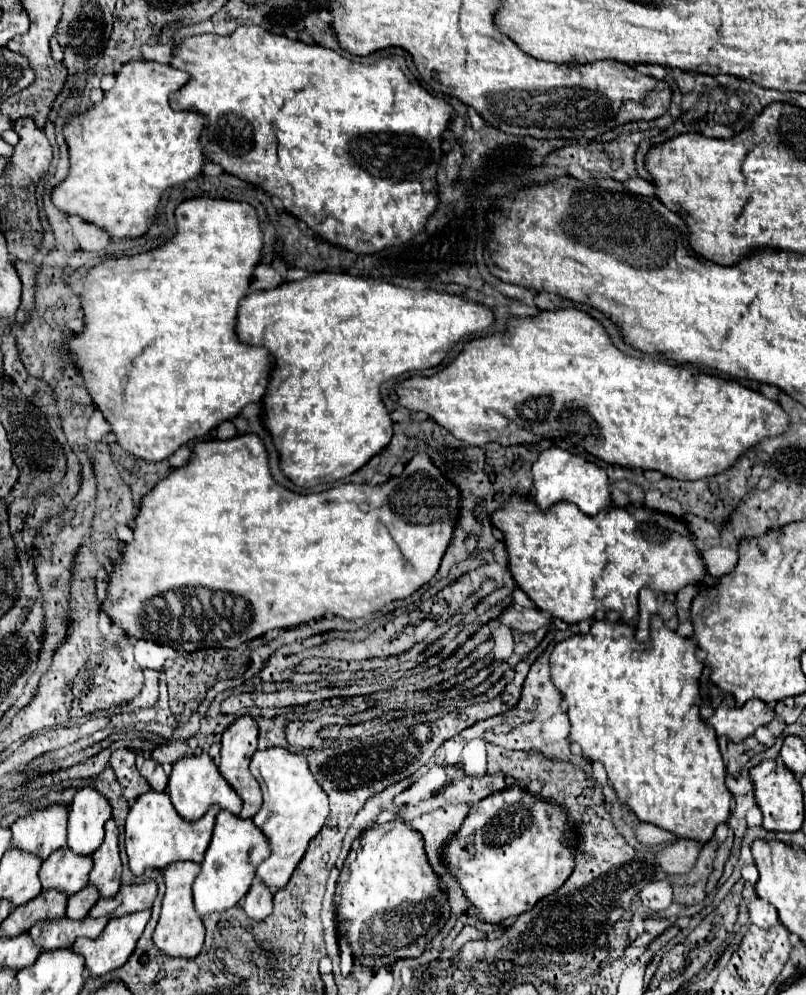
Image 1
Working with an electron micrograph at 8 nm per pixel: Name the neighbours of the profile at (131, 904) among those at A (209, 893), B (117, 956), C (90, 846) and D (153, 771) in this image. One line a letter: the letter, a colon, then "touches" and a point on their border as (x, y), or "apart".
A: apart
B: touches (129, 912)
C: apart
D: apart

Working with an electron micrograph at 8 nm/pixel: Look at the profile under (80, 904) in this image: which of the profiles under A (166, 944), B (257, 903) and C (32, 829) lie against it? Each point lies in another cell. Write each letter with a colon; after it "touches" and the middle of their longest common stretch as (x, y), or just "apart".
A: apart
B: apart
C: apart

